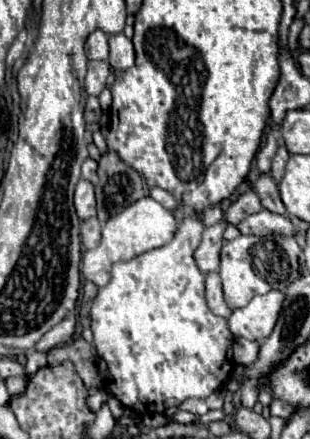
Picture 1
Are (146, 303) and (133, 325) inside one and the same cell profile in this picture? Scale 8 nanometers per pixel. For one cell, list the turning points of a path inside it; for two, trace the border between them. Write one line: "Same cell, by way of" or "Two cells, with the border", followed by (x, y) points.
Same cell, by way of (141, 314)

